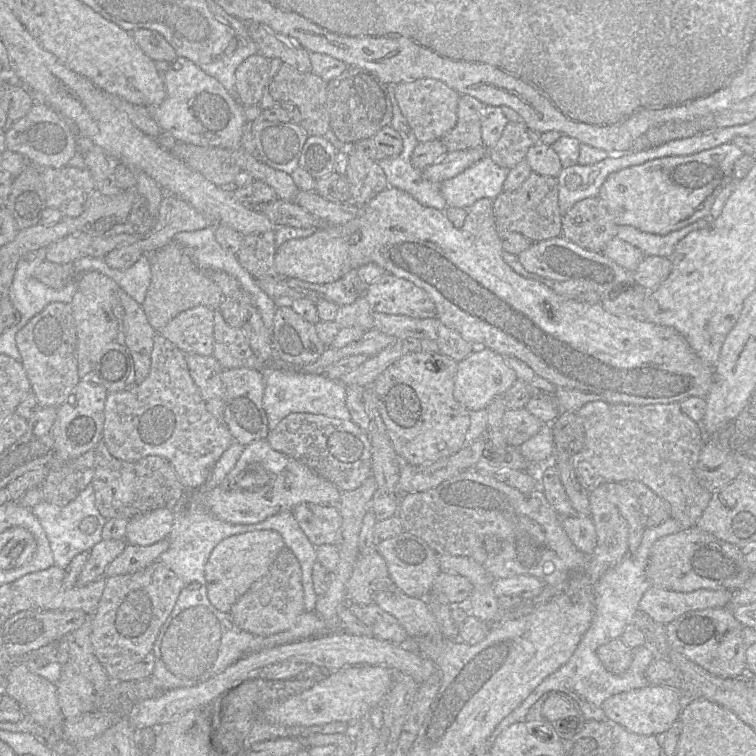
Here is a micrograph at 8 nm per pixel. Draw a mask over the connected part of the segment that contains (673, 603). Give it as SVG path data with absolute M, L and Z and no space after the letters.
M650 587L639 602L639 610L654 621L667 625L681 615L708 608L727 608L733 591L699 589L693 592L676 592Z

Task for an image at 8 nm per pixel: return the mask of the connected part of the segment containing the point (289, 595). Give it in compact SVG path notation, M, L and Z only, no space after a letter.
M284 548L267 573L255 581L229 611L235 624L251 634L268 637L289 630L305 611L301 567L296 556Z

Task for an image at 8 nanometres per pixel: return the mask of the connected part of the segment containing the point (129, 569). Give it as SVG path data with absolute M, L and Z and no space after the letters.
M168 538L149 546L128 544L105 569L104 576L132 574L159 560L162 553L169 548Z

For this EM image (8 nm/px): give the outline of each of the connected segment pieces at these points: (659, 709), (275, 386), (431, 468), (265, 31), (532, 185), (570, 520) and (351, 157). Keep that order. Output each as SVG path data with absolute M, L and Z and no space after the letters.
M653 685L615 694L602 703L610 723L617 723L632 733L644 736L666 733L679 719L682 707L683 696L680 691Z
M270 366L260 372L264 372L265 377L263 407L268 418L269 431L273 431L291 413L320 414L330 418L351 420L346 405L346 386L339 380L329 379L322 374L310 374Z
M479 438L466 444L457 453L439 461L422 465L404 463L400 471L398 490L405 493L418 493L437 487L444 481L473 469L487 446L486 438Z
M249 22L246 25L260 55L268 60L279 58L302 73L311 71L310 52L298 46L292 39L277 34L261 23Z
M532 172L519 188L502 191L493 201L493 211L500 230L520 233L532 242L552 239L562 234L557 177Z
M577 514L562 517L561 524L573 545L585 555L590 556L597 545L597 534L590 516Z
M356 146L347 150L348 165L345 176L350 184L351 201L364 207L378 193L389 187L383 169Z

